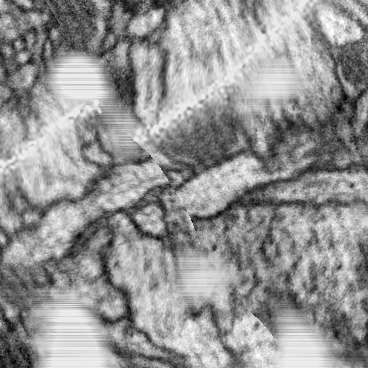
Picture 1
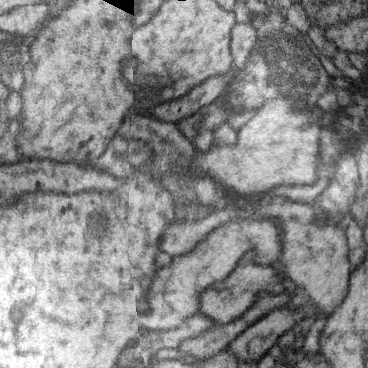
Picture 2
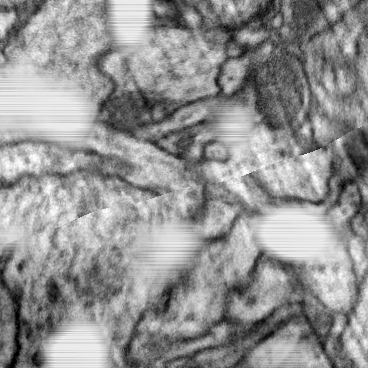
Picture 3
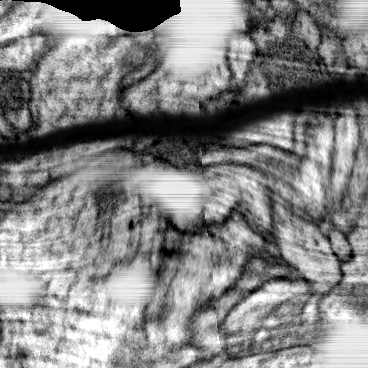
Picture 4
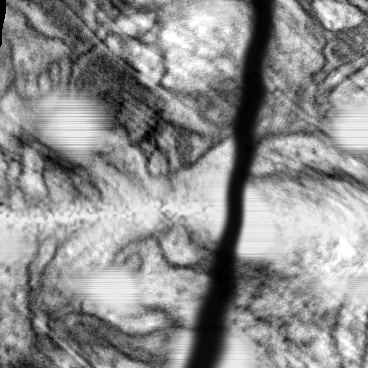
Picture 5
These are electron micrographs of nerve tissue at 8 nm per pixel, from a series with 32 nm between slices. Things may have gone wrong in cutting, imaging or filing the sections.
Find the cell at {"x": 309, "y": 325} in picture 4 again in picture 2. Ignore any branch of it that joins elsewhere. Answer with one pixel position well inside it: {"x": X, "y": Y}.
{"x": 312, "y": 345}

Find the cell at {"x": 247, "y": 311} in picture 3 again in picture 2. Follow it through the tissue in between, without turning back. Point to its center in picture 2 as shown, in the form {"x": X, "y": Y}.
{"x": 223, "y": 302}

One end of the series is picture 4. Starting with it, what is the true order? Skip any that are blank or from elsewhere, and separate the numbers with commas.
4, 2, 3, 5, 1

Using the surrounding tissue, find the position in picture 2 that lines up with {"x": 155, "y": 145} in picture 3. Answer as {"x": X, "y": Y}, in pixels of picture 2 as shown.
{"x": 174, "y": 126}

